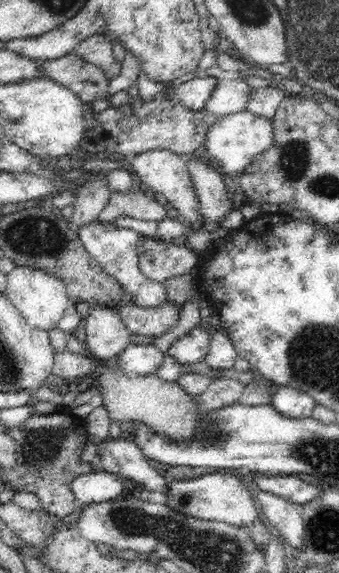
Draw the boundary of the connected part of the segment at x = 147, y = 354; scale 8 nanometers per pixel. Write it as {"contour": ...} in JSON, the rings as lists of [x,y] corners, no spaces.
{"contour":[[[138,340],[127,346],[119,356],[117,371],[134,376],[156,374],[164,358],[165,354],[151,344],[151,341]]]}

